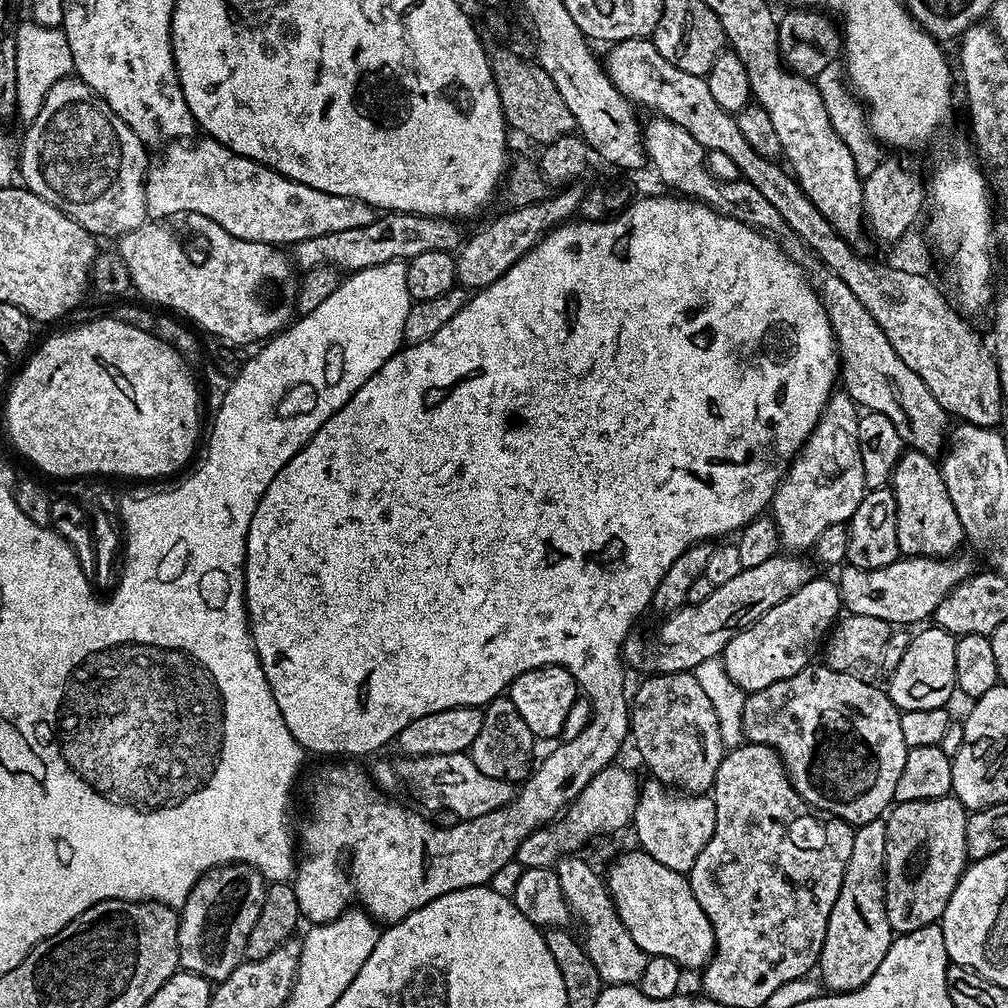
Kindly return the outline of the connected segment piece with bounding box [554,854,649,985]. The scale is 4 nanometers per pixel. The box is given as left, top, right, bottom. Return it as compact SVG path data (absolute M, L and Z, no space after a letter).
M580 854L562 856L556 861L554 871L571 915L575 919L577 916L584 923L584 953L590 958L590 962L594 962L594 970L598 970L605 985L639 985L649 955L638 946L638 942L634 942L634 938L630 938L630 930L622 926L622 918L616 912L612 895L608 893L605 877L601 873L599 876L582 857Z

